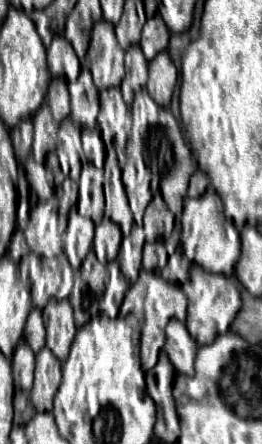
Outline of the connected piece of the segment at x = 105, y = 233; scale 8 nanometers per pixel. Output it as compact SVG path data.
M104 219L102 223L95 226L94 252L102 265L116 259L118 249L120 249L120 241L122 241L120 227L116 223L112 223L110 219Z

